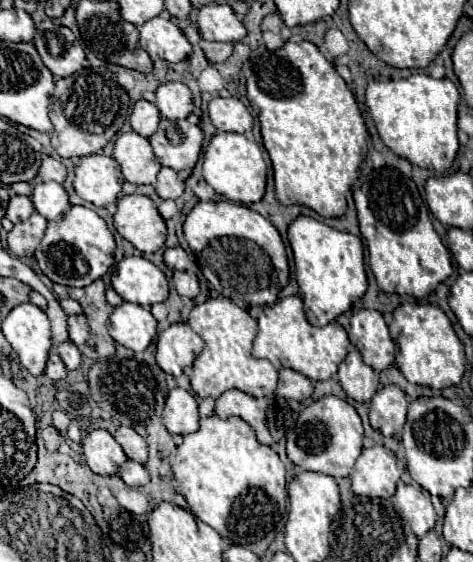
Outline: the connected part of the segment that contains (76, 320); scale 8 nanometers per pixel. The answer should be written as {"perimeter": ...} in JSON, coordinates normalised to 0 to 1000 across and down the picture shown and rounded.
{"perimeter":[[[148,560],[144,564],[144,596],[148,596],[148,607],[161,610],[161,614],[182,610],[182,603],[190,596],[190,585],[186,585],[186,575],[182,575],[178,560]]]}

